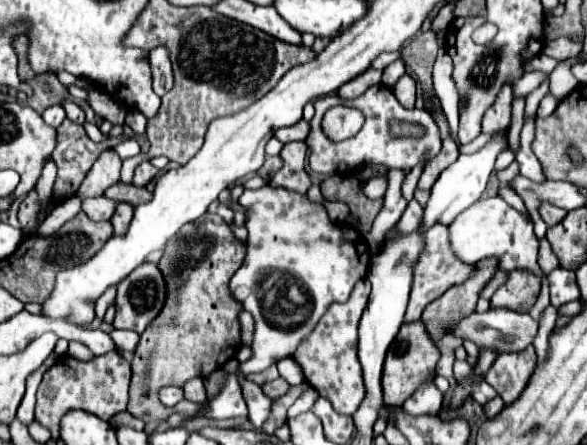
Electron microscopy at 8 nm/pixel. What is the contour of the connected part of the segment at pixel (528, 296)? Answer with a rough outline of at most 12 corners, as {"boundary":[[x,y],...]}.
{"boundary":[[508,271],[490,305],[526,313],[540,293],[540,277]]}

